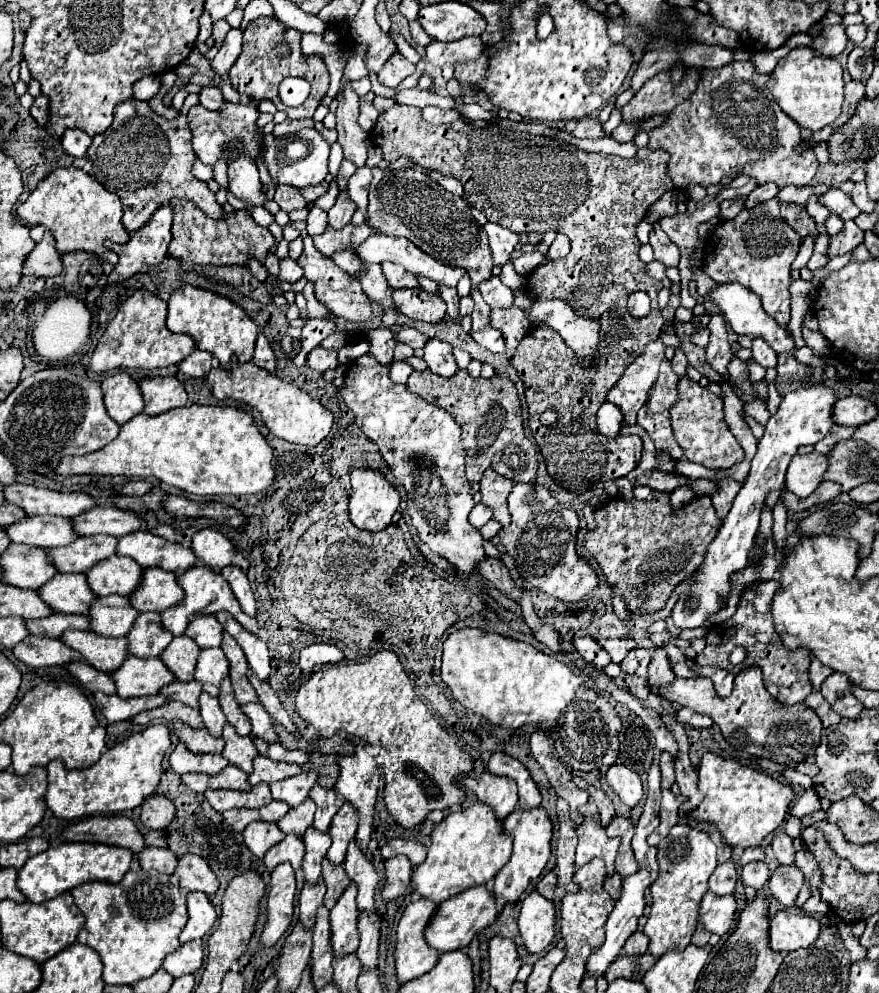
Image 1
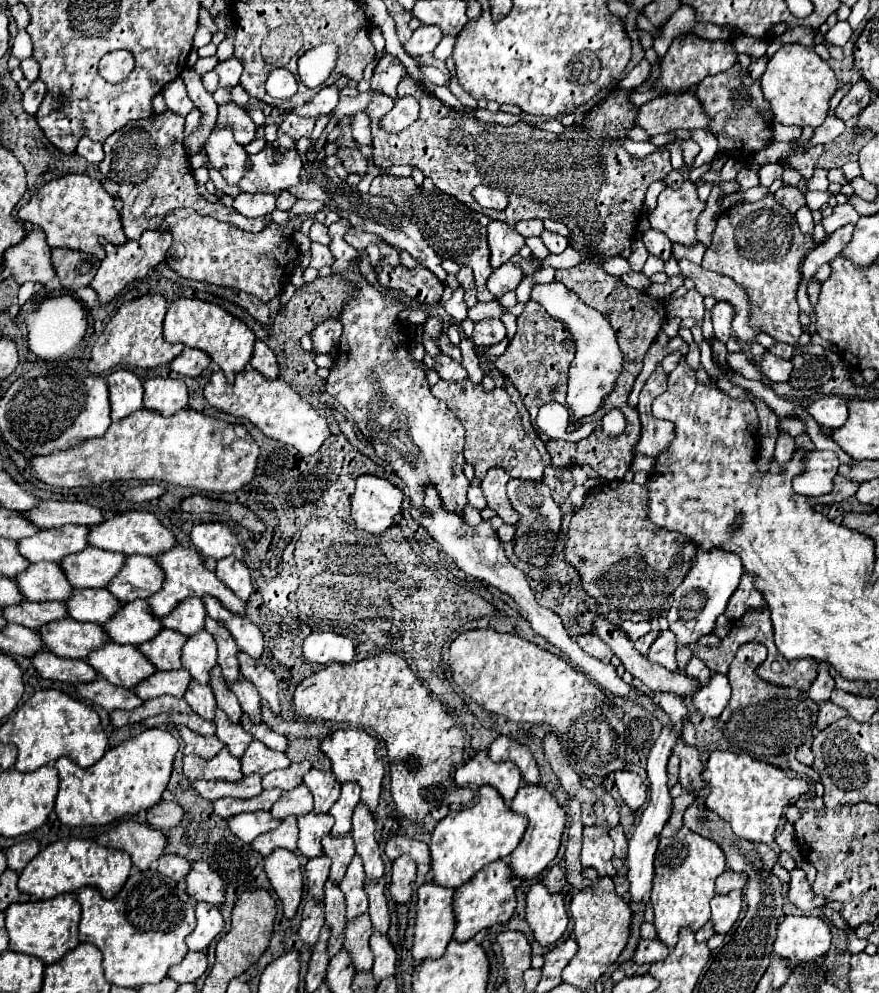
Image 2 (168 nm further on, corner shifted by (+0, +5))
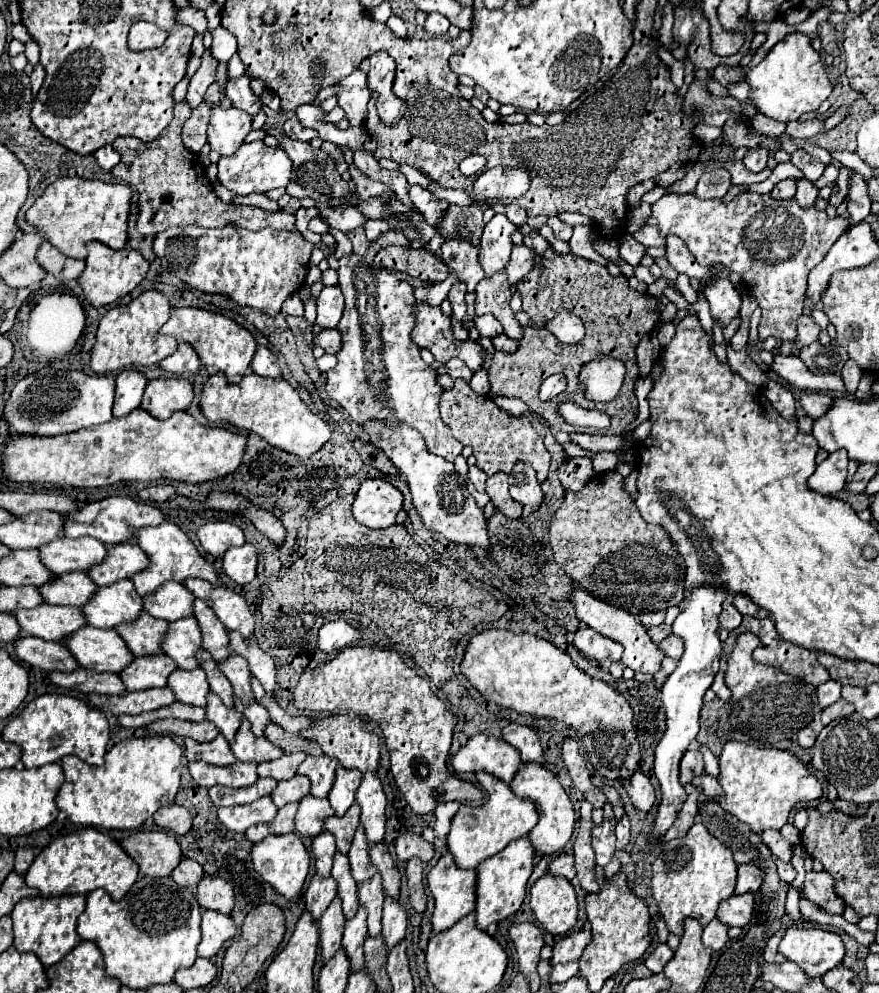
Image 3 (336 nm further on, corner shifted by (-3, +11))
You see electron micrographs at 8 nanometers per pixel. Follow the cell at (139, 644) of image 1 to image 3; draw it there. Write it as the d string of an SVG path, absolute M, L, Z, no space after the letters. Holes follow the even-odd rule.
M118 581L118 585L100 587L98 597L94 597L94 601L90 601L90 605L86 605L86 609L82 611L86 613L86 617L90 617L90 625L100 629L116 629L118 625L134 623L144 613L144 599L138 597L132 581Z

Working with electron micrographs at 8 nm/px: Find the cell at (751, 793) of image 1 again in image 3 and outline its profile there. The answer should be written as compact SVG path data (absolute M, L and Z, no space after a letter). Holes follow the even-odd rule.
M728 741L718 757L718 763L718 781L724 789L718 803L724 811L748 823L754 833L780 829L788 821L788 815L796 803L814 801L822 795L822 785L818 783L818 779L810 775L808 767L788 751L760 749L754 745L744 745L740 741Z

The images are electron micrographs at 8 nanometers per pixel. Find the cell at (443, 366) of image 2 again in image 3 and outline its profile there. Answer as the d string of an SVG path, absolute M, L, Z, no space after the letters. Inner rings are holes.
M452 359L452 361L448 361L446 365L444 365L444 369L446 369L446 373L452 377L452 379L464 379L464 381L470 381L470 377L472 377L472 371L466 367L466 363L464 361L460 361L460 359Z

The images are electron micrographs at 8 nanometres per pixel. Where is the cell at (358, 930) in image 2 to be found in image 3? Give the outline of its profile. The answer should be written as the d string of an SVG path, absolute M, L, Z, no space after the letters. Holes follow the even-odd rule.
M374 875L374 881L366 881L366 885L358 885L358 903L368 911L368 935L378 937L380 935L380 919L382 919L382 903L384 903L384 893L382 893L382 879Z

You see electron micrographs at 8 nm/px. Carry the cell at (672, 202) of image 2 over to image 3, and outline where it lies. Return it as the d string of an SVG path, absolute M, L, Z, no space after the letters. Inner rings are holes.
M668 191L660 201L652 205L652 217L664 235L676 235L682 239L698 263L706 267L714 263L722 263L726 269L742 277L742 281L750 287L750 291L754 293L762 309L762 319L758 325L762 341L770 335L782 341L796 339L796 321L802 315L802 307L804 307L802 301L806 293L808 273L824 259L828 249L850 227L848 219L844 221L844 217L828 219L826 211L816 211L814 207L802 209L794 199L778 201L770 193L766 195L742 193L736 199L732 199L728 205L722 205L718 199L702 199L694 191L680 193L680 195Z

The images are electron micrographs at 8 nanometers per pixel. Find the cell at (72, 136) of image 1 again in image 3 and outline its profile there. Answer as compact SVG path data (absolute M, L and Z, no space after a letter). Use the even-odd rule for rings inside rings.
M106 145L106 147L102 147L102 149L96 149L96 151L94 151L94 157L96 157L96 161L98 161L104 169L108 169L108 171L120 161L120 155L114 151L112 145Z

